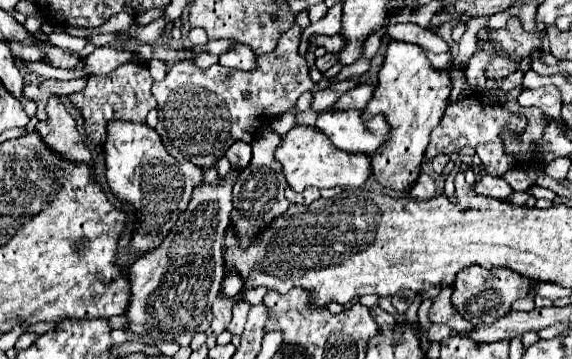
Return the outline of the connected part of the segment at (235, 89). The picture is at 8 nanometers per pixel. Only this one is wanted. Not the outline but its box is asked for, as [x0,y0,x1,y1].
[152,23,371,167]

